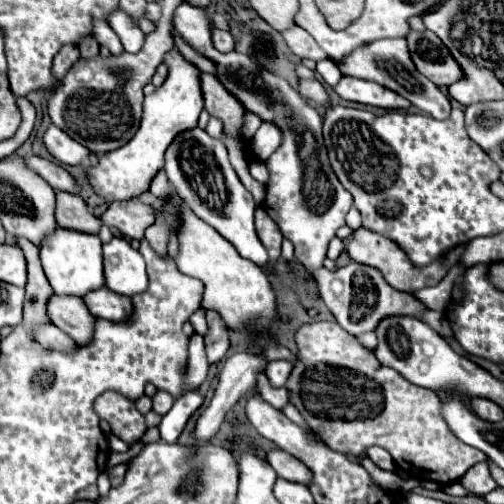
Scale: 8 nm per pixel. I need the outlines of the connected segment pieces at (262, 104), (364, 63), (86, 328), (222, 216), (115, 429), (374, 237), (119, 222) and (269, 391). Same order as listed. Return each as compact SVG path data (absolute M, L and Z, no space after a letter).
M183 1L175 11L175 27L181 37L201 55L217 63L217 77L223 85L245 103L245 109L257 113L263 121L275 121L283 131L283 143L279 153L273 153L265 165L269 169L265 211L279 225L283 237L295 245L295 261L301 263L307 273L315 273L323 267L329 241L335 237L337 229L345 225L345 215L351 207L351 195L341 189L329 159L321 135L321 115L311 107L285 79L275 73L265 73L247 55L241 53L217 53L211 43L211 23L203 7L195 7Z
M405 39L375 41L373 45L365 45L365 49L357 49L357 53L353 53L349 61L345 61L345 75L377 81L379 85L385 85L387 89L393 89L401 97L409 99L417 109L429 113L435 119L447 119L451 113L449 97L433 81L423 77L413 65L411 55L409 55L409 45Z
M57 297L49 299L49 317L63 333L67 333L77 345L89 345L95 337L95 317L85 307L81 297Z
M201 127L181 131L165 153L165 171L171 185L177 189L177 193L181 193L183 201L199 219L209 223L227 241L231 241L233 247L245 259L261 267L267 263L267 251L261 245L253 227L253 211L257 209L257 203L253 201L251 193L243 187L235 169L231 167L223 141L211 137Z
M107 391L95 399L95 413L99 419L107 419L111 425L111 433L123 439L125 443L133 445L145 433L145 415L141 415L135 407L135 401Z
M359 227L355 231L355 237L349 243L347 251L349 251L353 261L363 263L363 265L375 265L385 275L385 279L389 281L391 287L395 287L399 291L407 291L407 293L415 293L427 285L435 285L437 281L441 281L447 275L447 269L441 265L439 259L433 261L433 265L427 265L425 269L413 267L413 263L405 257L405 251L395 241L389 241L387 237L381 237L379 233L373 233L373 231L363 229L363 227Z
M111 201L101 215L103 225L115 227L129 239L143 239L145 229L155 221L153 209L139 201Z
M261 375L261 381L257 381L257 391L265 397L265 401L269 401L277 409L283 409L289 403L289 391L285 387L281 387L281 389L271 387L267 383L267 377L265 375Z

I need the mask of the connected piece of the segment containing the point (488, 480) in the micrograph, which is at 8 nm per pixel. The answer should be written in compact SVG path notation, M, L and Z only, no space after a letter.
M475 463L461 479L459 483L467 489L467 493L475 493L475 495L485 495L489 491L493 491L497 487L497 483L493 481L487 463Z

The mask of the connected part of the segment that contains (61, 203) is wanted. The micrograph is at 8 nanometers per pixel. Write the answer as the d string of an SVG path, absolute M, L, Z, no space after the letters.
M57 193L57 223L63 229L73 229L81 233L99 233L101 221L87 209L85 201L79 195Z

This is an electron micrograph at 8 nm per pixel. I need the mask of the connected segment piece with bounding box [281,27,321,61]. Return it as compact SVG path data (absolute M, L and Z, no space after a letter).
M293 27L293 29L287 29L281 33L287 41L287 45L293 49L293 53L297 53L299 57L307 57L307 59L313 59L313 61L321 61L321 51L319 51L319 45L317 41L301 27Z

